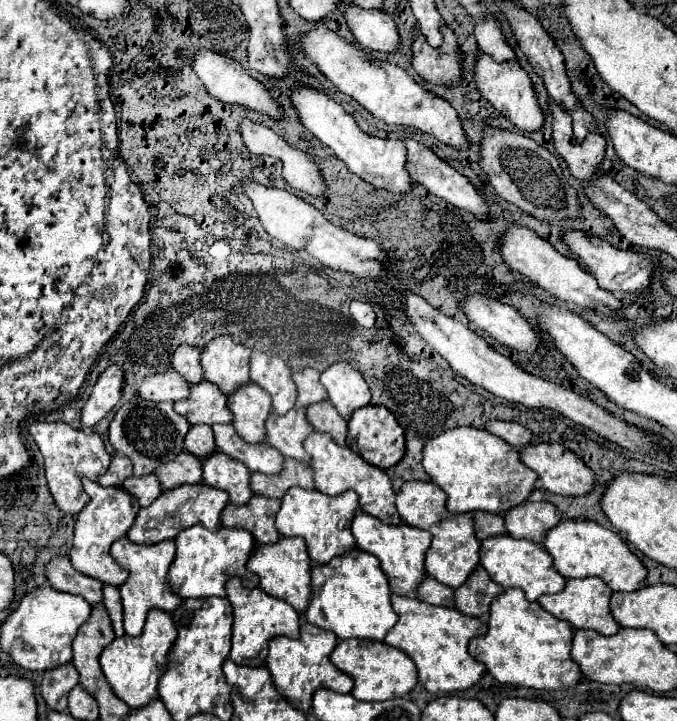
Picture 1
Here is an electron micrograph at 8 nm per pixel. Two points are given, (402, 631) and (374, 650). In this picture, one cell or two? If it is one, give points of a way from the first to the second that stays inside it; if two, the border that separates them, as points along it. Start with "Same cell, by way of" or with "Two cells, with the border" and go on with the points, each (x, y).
Two cells, with the border (383, 641), (389, 646), (404, 651), (412, 659), (416, 664), (418, 683)

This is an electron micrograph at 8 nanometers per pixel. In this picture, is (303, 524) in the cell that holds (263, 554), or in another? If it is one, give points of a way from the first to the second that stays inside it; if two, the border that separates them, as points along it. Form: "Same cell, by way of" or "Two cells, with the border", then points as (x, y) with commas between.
Two cells, with the border (281, 536), (301, 537), (302, 539), (305, 539), (309, 558), (313, 561), (313, 563)

